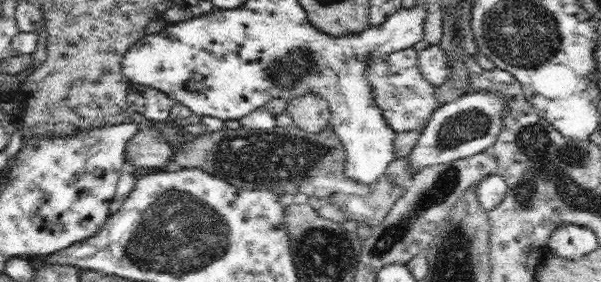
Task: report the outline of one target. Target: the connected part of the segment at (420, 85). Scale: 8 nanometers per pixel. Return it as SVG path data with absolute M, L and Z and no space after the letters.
M412 47L399 49L387 58L372 60L366 70L366 77L371 84L371 94L375 104L383 110L383 116L389 127L396 133L407 132L424 127L430 117L437 112L437 86L423 78L419 70L419 53Z

